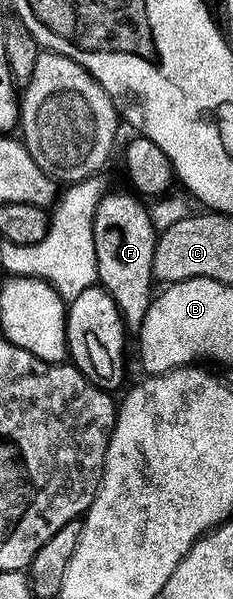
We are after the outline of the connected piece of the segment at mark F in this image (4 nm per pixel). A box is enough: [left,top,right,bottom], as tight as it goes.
[96,193,159,332]

